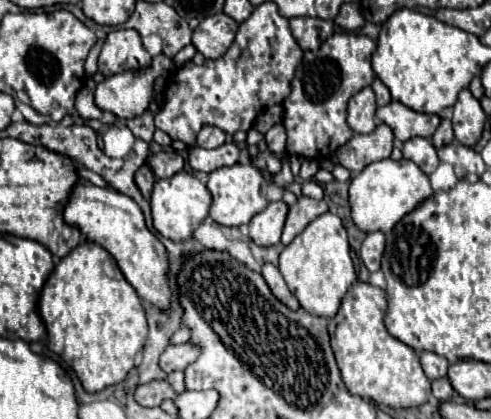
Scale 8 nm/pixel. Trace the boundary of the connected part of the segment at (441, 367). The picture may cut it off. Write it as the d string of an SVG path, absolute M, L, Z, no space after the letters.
M422 351L420 353L420 365L422 365L428 379L440 379L440 377L446 377L446 371L448 371L450 363L436 353Z

